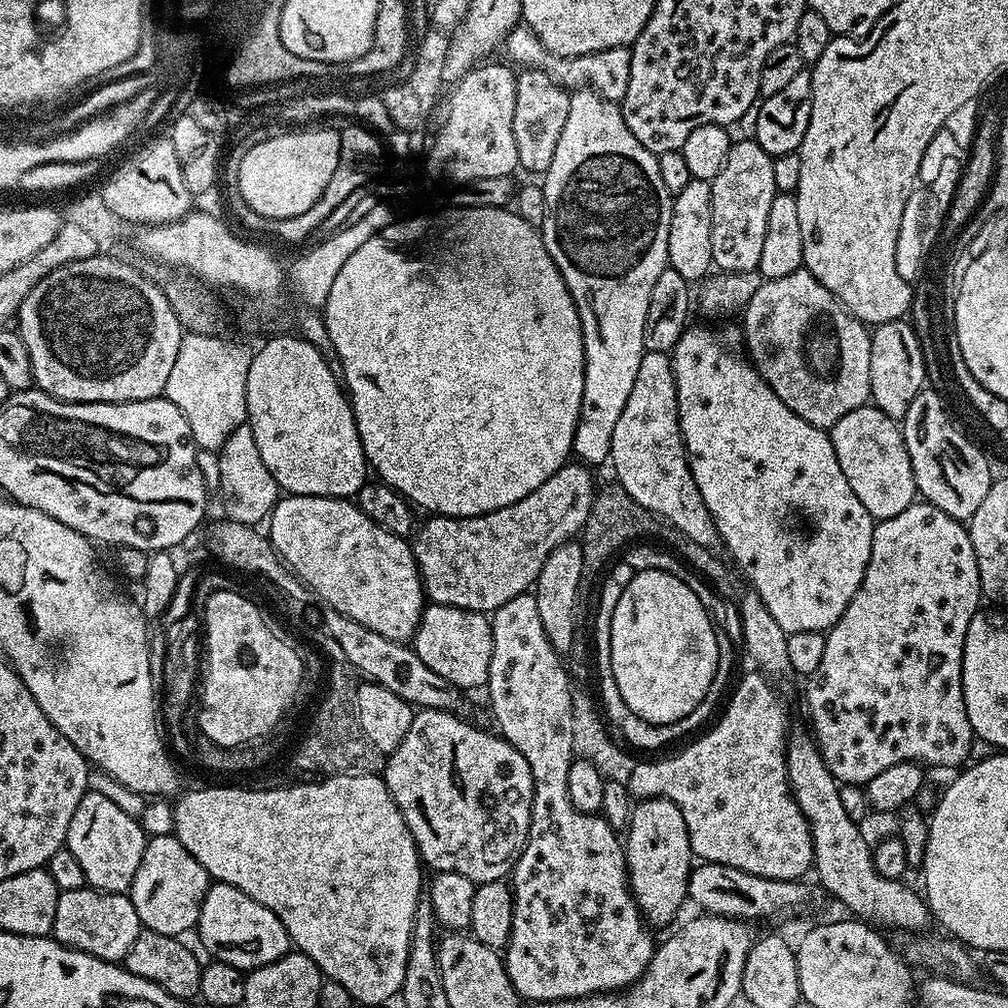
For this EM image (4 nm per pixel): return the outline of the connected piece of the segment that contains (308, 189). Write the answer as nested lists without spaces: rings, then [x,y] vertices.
[[[320,126],[284,130],[280,137],[271,137],[246,152],[238,167],[238,190],[250,210],[271,220],[281,220],[306,214],[318,202],[338,166],[340,132],[316,127]]]

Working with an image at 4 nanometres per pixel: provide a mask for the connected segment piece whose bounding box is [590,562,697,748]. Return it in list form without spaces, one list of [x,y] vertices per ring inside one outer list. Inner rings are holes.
[[[623,562],[616,563],[613,563],[607,569],[606,575],[608,574],[608,577],[605,578],[604,585],[600,588],[600,601],[596,604],[596,625],[592,628],[592,636],[590,635],[591,651],[596,651],[594,672],[595,675],[596,672],[600,675],[600,696],[598,695],[598,700],[602,705],[602,712],[607,723],[613,729],[616,727],[624,735],[626,743],[633,744],[636,748],[660,748],[663,744],[678,739],[683,732],[690,731],[695,726],[697,717],[695,715],[687,716],[673,724],[648,724],[642,718],[638,718],[638,714],[634,714],[630,710],[630,706],[626,706],[626,702],[622,702],[622,694],[618,694],[618,686],[614,682],[612,663],[610,662],[610,622],[614,614],[614,606],[618,606],[618,598],[622,598],[622,590],[630,582],[633,571],[630,566]],[[602,703],[604,703],[604,708]]]

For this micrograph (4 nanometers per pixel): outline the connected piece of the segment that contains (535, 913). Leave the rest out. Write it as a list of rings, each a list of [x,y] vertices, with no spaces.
[[[531,591],[518,594],[510,598],[502,606],[498,606],[496,612],[491,613],[492,621],[492,657],[490,658],[490,674],[486,685],[488,700],[492,703],[492,716],[496,719],[499,735],[510,742],[526,758],[530,766],[530,774],[534,790],[532,791],[532,813],[530,814],[530,830],[526,838],[526,846],[522,854],[516,860],[510,873],[510,907],[512,918],[508,925],[508,942],[502,952],[504,970],[508,980],[514,986],[514,990],[525,1001],[533,1000],[565,1000],[566,998],[582,998],[583,996],[594,996],[598,992],[614,992],[627,989],[628,985],[636,983],[652,960],[652,954],[656,951],[658,944],[652,941],[653,929],[646,923],[642,910],[632,897],[632,889],[628,887],[628,864],[624,861],[624,846],[617,829],[608,825],[607,819],[600,814],[589,814],[580,812],[570,802],[570,796],[566,790],[566,774],[570,774],[574,755],[571,746],[571,700],[574,693],[573,685],[569,681],[568,669],[561,653],[556,652],[550,646],[550,640],[546,638],[546,630],[542,626],[542,617],[538,614],[538,602]]]

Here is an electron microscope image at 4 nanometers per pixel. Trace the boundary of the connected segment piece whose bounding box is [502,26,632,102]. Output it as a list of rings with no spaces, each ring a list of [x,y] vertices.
[[[517,26],[508,33],[508,39],[503,41],[502,48],[503,51],[508,51],[509,58],[507,57],[507,59],[513,65],[520,64],[516,66],[521,69],[537,68],[542,70],[562,88],[569,90],[591,88],[602,98],[619,102],[624,99],[626,86],[630,86],[631,47],[611,48],[585,56],[555,56],[554,53],[546,50],[546,46],[542,46],[542,42],[538,42],[538,38],[530,29]]]

